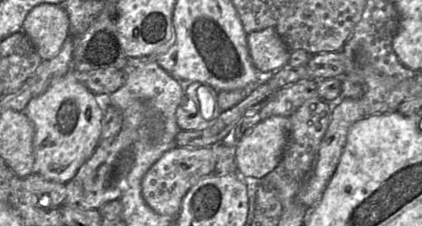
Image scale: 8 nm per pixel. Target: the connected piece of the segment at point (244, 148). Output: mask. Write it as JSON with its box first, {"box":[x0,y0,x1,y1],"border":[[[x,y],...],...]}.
{"box":[237,116,290,182],"border":[[[272,116],[260,121],[237,143],[238,174],[251,182],[262,180],[280,163],[290,129],[290,118]]]}

